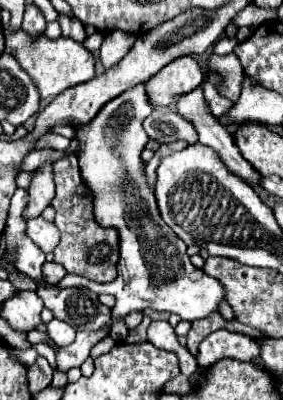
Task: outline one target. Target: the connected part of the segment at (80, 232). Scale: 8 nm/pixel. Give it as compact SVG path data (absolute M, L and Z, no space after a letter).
M67 154L55 162L55 186L57 194L53 198L55 206L55 226L61 232L61 242L55 248L55 260L69 272L91 278L95 282L113 282L117 276L117 260L119 260L119 238L115 230L101 228L93 218L93 204L89 198L89 190L81 184L77 156Z

